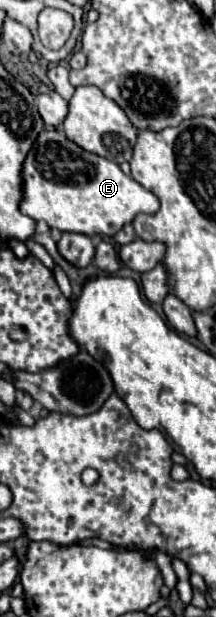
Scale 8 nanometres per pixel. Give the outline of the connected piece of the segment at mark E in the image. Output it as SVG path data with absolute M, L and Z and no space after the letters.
M57 129L39 133L27 153L21 175L23 195L19 209L59 231L113 237L137 213L155 213L159 209L159 199L125 175L115 161L87 153Z

